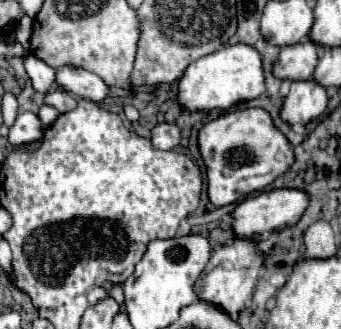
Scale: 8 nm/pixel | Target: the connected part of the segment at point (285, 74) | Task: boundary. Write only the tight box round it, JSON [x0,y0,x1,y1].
[274,39,324,81]

